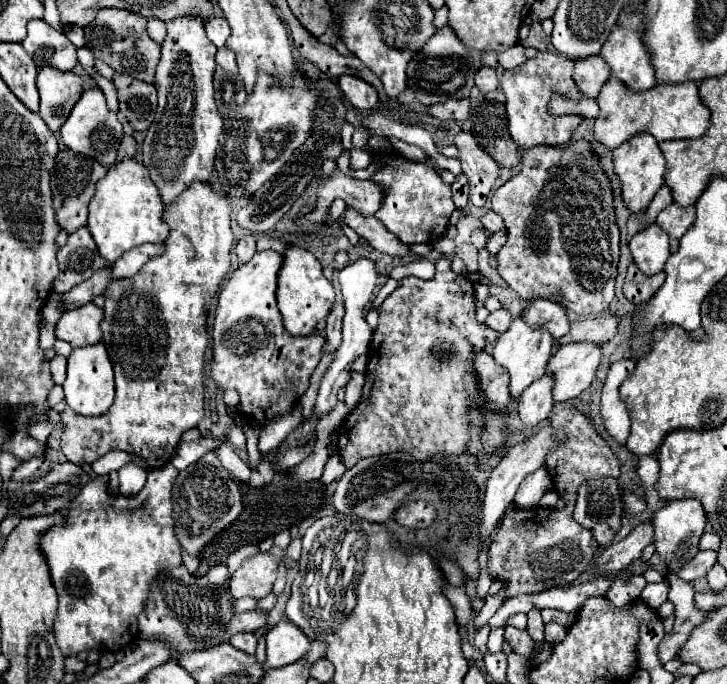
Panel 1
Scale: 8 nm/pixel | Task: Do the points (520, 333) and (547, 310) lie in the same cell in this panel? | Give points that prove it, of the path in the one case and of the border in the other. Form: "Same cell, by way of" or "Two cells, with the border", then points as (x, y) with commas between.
Two cells, with the border (520, 314), (522, 315), (522, 320), (531, 329), (544, 329), (546, 330), (546, 332), (549, 332), (550, 336), (553, 336), (554, 339)

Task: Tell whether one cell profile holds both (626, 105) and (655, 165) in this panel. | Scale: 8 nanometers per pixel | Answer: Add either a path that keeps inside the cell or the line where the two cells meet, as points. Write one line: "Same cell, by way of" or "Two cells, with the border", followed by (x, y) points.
Two cells, with the border (612, 152), (627, 141), (633, 140), (633, 137), (640, 136), (641, 133), (648, 133), (654, 137), (654, 140), (659, 142)

